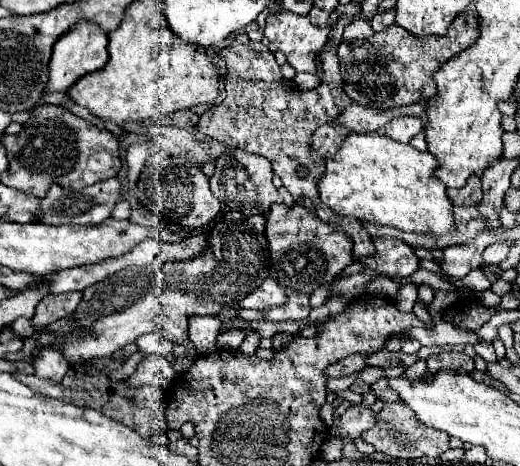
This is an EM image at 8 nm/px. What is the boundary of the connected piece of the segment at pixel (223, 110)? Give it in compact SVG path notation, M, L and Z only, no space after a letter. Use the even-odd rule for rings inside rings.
M232 43L224 47L220 55L226 59L228 67L226 75L222 77L226 97L200 117L198 131L228 147L242 147L248 153L266 157L294 199L300 199L300 195L310 197L316 217L324 223L334 223L334 213L320 201L318 193L318 181L322 179L326 167L324 157L312 149L310 139L320 125L336 119L354 103L342 89L336 47L326 45L320 53L322 83L310 91L300 91L282 83L280 65L264 43Z

